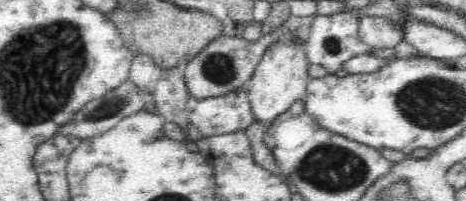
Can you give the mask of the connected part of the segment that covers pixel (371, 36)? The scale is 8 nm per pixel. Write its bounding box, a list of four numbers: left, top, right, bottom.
[360,16,403,50]

